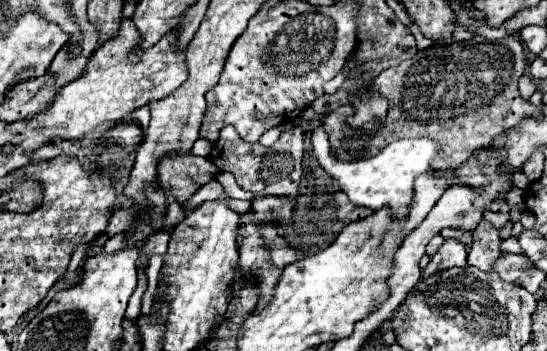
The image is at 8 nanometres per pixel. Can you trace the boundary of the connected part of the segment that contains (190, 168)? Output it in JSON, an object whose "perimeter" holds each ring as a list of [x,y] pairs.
{"perimeter":[[[168,154],[160,158],[158,164],[158,182],[162,188],[170,188],[174,198],[182,204],[186,202],[202,184],[212,180],[218,168],[208,162],[208,158],[186,154]]]}

